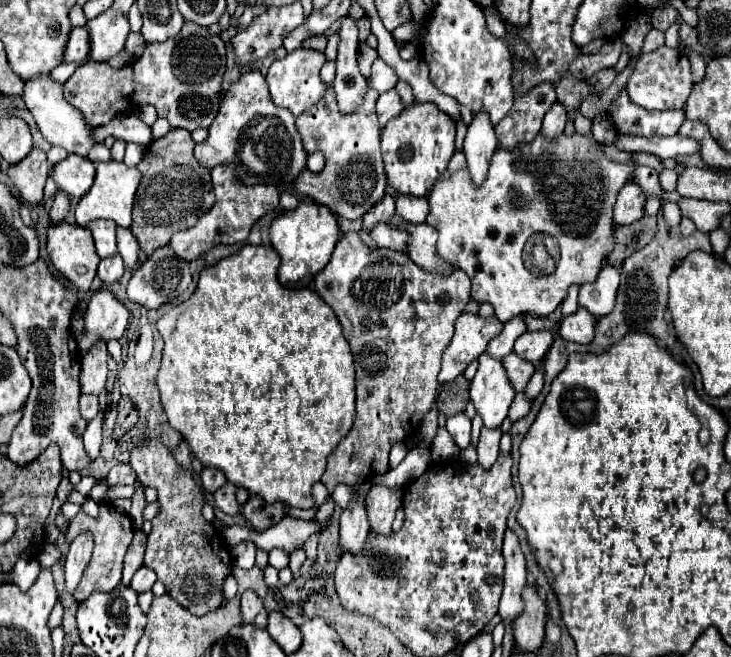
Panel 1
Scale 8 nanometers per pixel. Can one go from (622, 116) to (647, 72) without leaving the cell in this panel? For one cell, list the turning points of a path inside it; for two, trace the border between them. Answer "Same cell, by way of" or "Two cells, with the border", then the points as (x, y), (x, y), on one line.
Two cells, with the border (624, 87), (629, 100), (645, 110), (667, 111), (684, 109)

